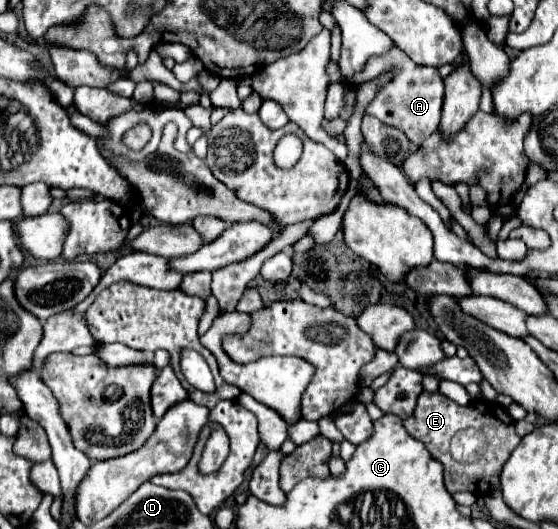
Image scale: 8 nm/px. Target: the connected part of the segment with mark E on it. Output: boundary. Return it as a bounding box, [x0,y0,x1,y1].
[403,392,521,494]

